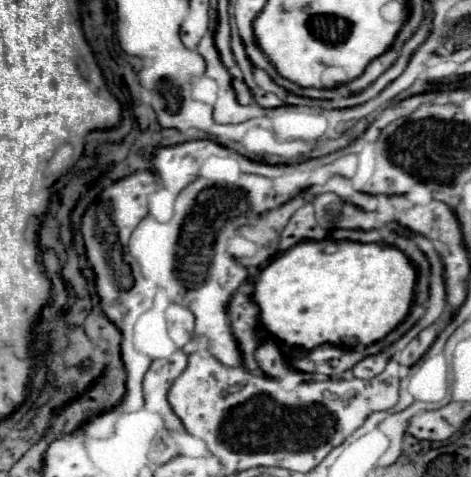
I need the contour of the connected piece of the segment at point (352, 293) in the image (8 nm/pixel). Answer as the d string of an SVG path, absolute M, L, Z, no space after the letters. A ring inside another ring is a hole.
M306 240L296 244L296 248L280 252L266 268L262 268L252 296L260 308L260 322L276 340L304 350L312 350L320 344L345 344L348 347L352 346L352 338L364 346L382 340L410 312L416 286L416 268L404 256L404 252L394 246L340 240L334 254L324 254L322 248L324 242Z

